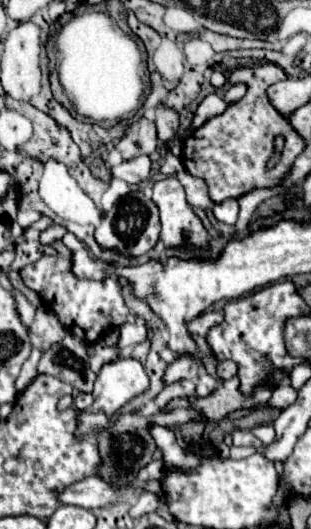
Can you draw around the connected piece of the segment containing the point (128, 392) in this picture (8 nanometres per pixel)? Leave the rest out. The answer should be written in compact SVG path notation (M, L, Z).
M117 356L113 362L103 364L97 372L93 388L93 410L103 410L111 416L115 410L125 406L133 396L149 388L149 376L143 364L135 358Z

